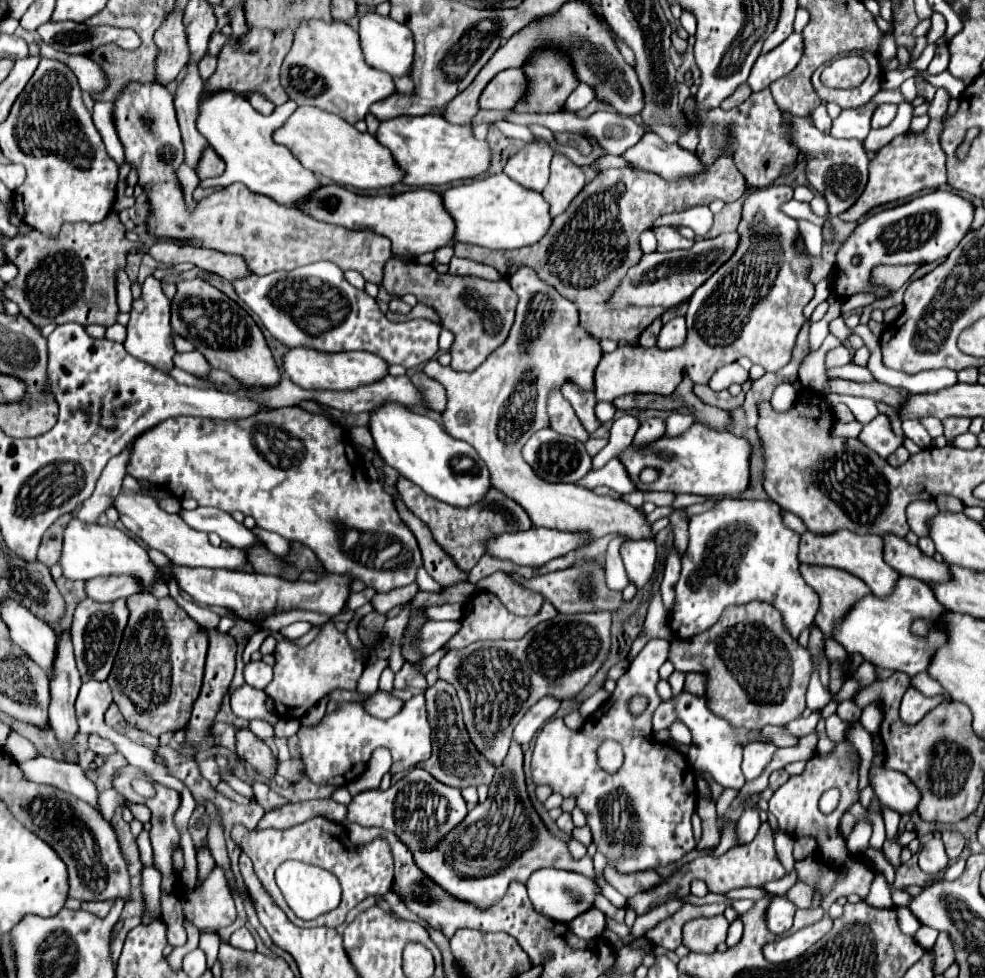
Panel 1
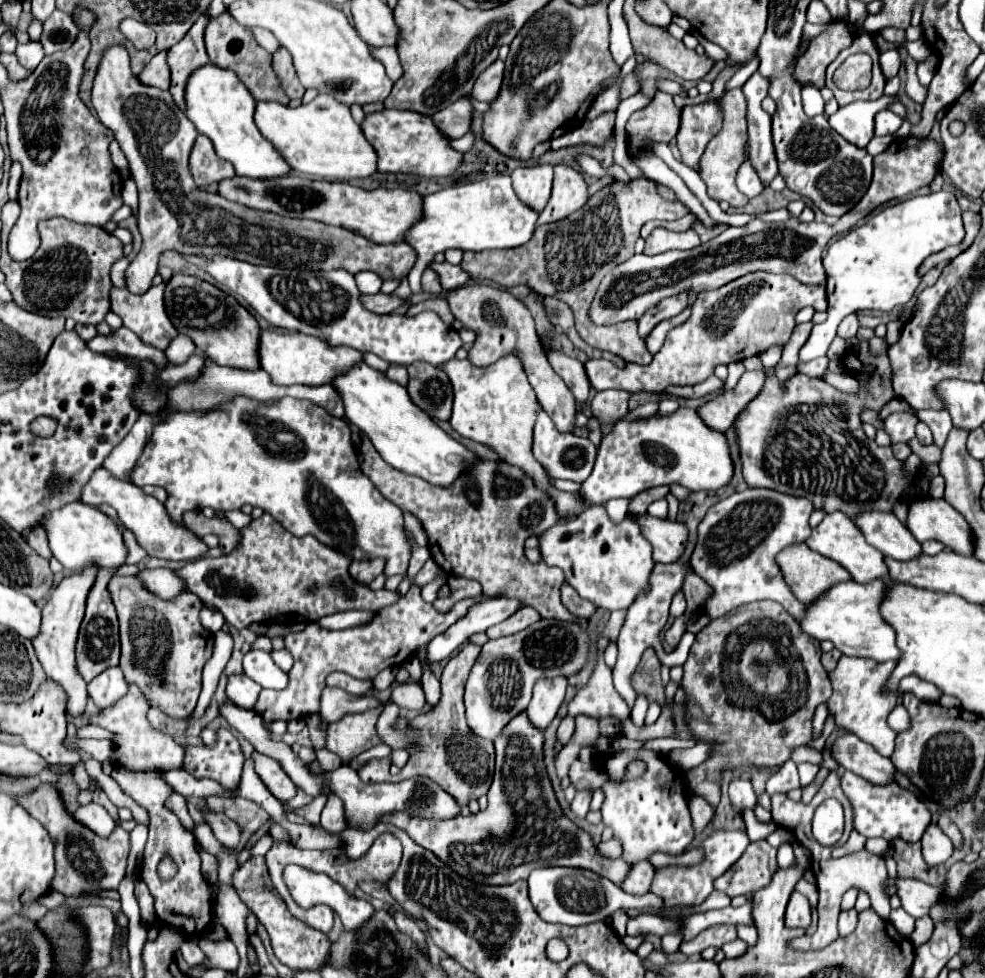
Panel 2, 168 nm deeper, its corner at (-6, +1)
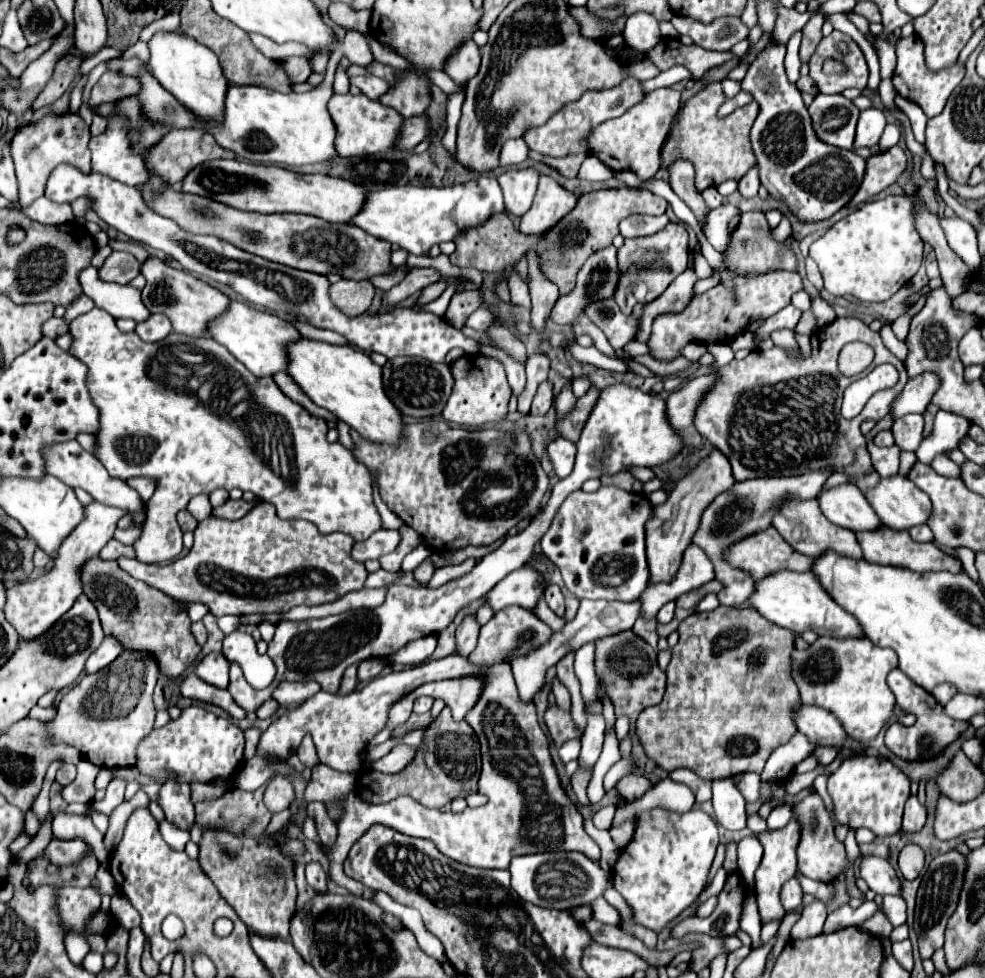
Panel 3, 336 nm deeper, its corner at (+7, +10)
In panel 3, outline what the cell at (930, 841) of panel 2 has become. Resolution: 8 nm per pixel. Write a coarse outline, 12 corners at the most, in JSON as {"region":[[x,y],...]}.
{"region":[[916,796],[904,808],[902,830],[920,832],[926,826],[926,808]]}

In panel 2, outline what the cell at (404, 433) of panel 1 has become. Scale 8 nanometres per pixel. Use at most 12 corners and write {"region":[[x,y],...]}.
{"region":[[367,363],[331,385],[391,467],[449,487],[477,463]]}

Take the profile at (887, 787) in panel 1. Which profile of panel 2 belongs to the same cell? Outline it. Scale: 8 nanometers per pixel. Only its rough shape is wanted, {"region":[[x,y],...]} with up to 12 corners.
{"region":[[853,733],[829,751],[839,765],[875,785],[895,779],[893,763]]}

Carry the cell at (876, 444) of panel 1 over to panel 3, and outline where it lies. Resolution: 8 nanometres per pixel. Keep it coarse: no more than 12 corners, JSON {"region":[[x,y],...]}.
{"region":[[934,374],[908,380],[890,406],[892,420],[922,414],[936,388]]}

